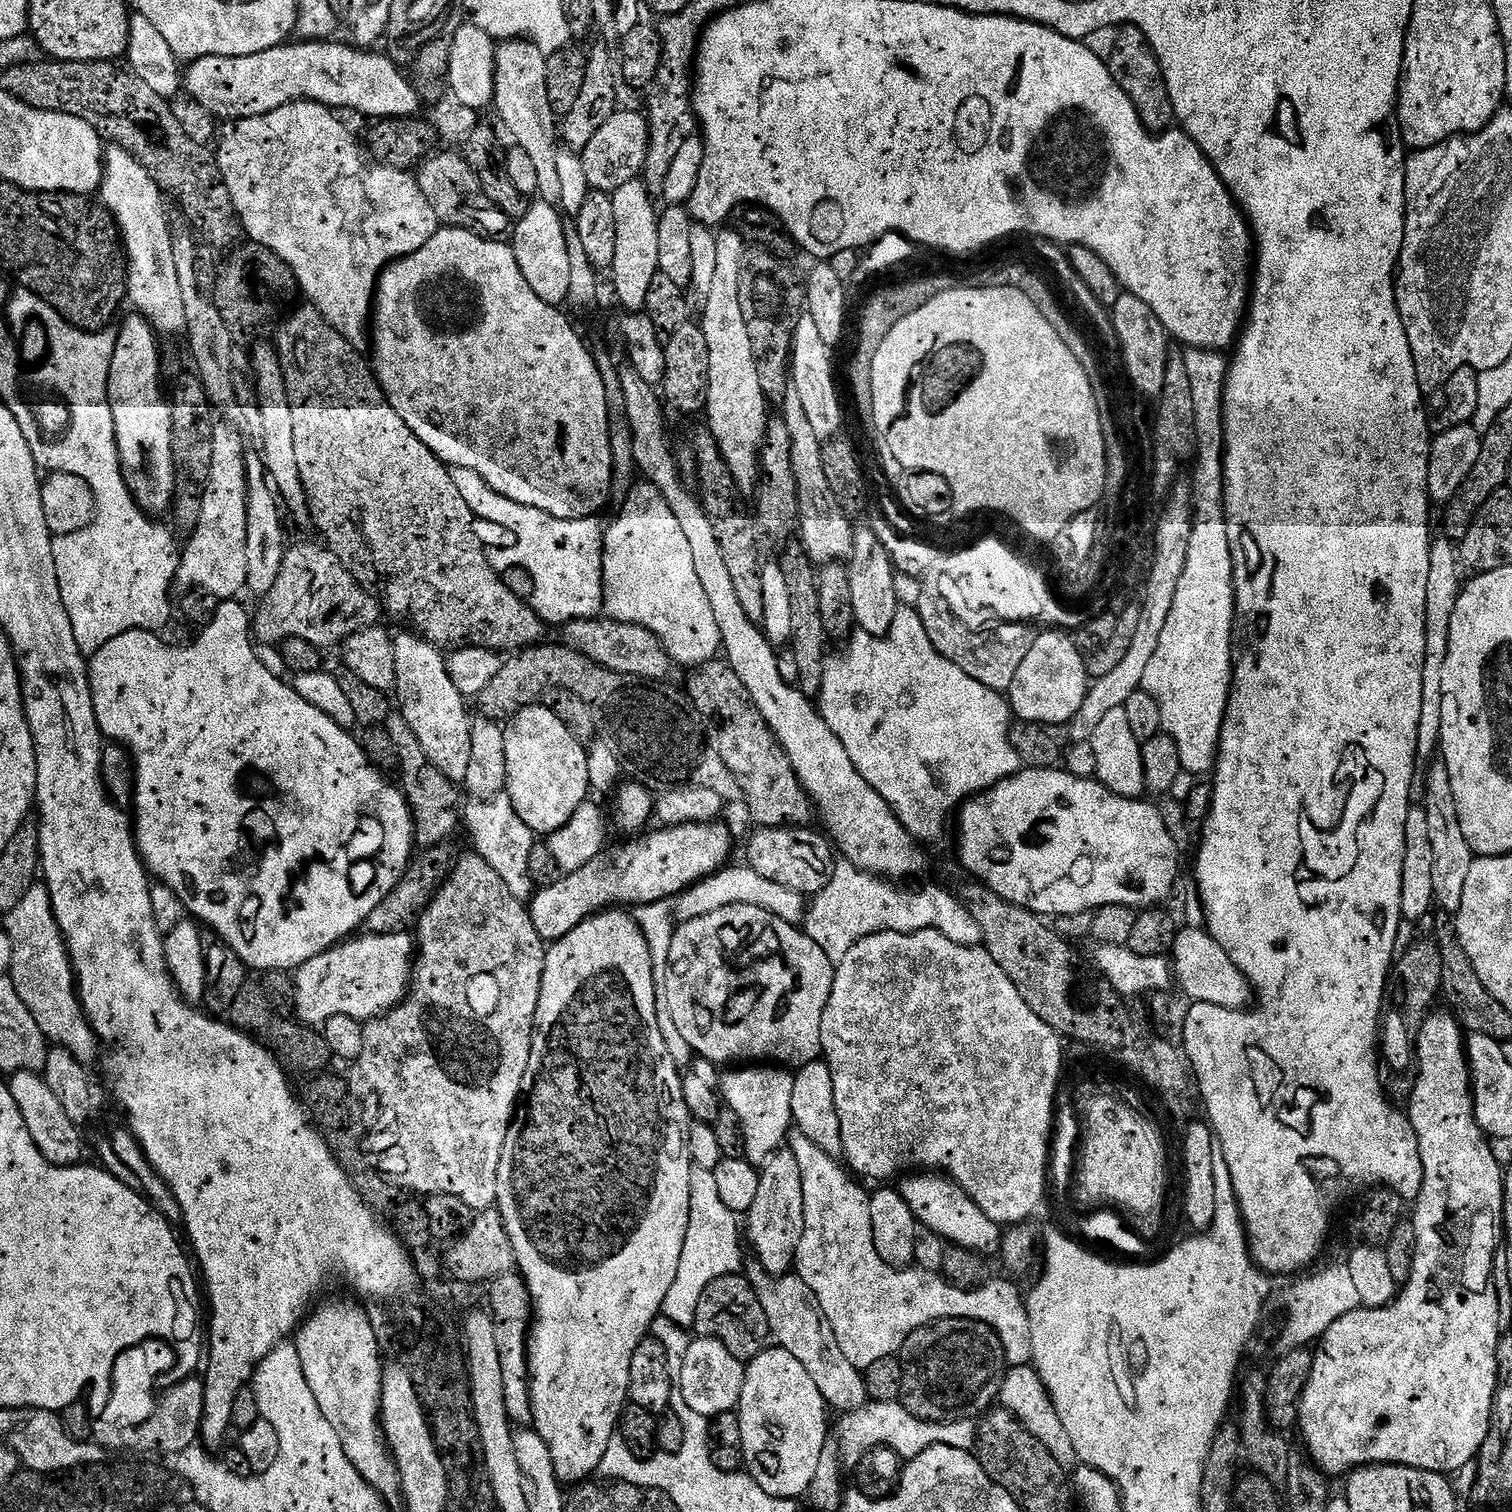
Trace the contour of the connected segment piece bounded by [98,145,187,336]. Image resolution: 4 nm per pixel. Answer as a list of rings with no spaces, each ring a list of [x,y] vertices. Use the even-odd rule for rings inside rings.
[[[109,145],[104,154],[104,180],[98,190],[101,203],[112,213],[120,228],[124,241],[125,256],[128,257],[128,295],[127,299],[136,306],[135,311],[151,322],[152,328],[164,336],[185,333],[187,331],[186,306],[183,303],[182,286],[175,265],[172,236],[172,222],[168,220],[165,193],[150,174],[128,151],[116,145]]]

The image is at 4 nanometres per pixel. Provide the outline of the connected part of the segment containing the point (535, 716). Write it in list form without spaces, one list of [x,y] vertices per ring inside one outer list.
[[[540,702],[517,712],[504,728],[507,796],[522,822],[535,834],[557,832],[590,796],[588,754],[557,714]]]

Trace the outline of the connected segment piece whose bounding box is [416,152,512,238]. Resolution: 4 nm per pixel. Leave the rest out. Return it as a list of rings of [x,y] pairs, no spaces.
[[[433,153],[425,159],[416,177],[422,194],[425,194],[426,200],[433,207],[434,214],[440,220],[441,225],[452,228],[475,226],[496,238],[507,235],[512,226],[511,220],[484,193],[482,184],[465,157],[461,153],[438,153]]]

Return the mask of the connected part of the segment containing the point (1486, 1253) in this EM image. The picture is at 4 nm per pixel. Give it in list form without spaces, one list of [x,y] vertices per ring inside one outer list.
[[[1433,1011],[1422,1026],[1416,1043],[1414,1069],[1416,1085],[1406,1101],[1406,1115],[1414,1126],[1414,1134],[1418,1134],[1418,1150],[1422,1158],[1422,1190],[1414,1201],[1416,1209],[1410,1212],[1416,1235],[1412,1273],[1408,1283],[1399,1289],[1392,1303],[1380,1309],[1359,1307],[1356,1311],[1346,1314],[1346,1318],[1338,1318],[1338,1322],[1334,1322],[1334,1326],[1326,1330],[1326,1334],[1318,1341],[1318,1347],[1312,1358],[1310,1378],[1306,1382],[1303,1394],[1300,1395],[1298,1432],[1304,1435],[1304,1444],[1308,1447],[1307,1455],[1321,1472],[1332,1478],[1340,1475],[1343,1477],[1369,1464],[1401,1464],[1431,1472],[1453,1474],[1452,1472],[1466,1467],[1468,1463],[1471,1465],[1477,1459],[1480,1447],[1486,1441],[1487,1432],[1490,1430],[1491,1404],[1496,1392],[1495,1350],[1498,1348],[1502,1333],[1500,1327],[1502,1301],[1497,1298],[1494,1290],[1492,1266],[1498,1260],[1498,1217],[1504,1211],[1504,1172],[1496,1161],[1495,1154],[1492,1153],[1493,1145],[1489,1137],[1484,1135],[1475,1116],[1472,1115],[1472,1076],[1468,1072],[1466,1033],[1451,1011],[1443,1011]]]

